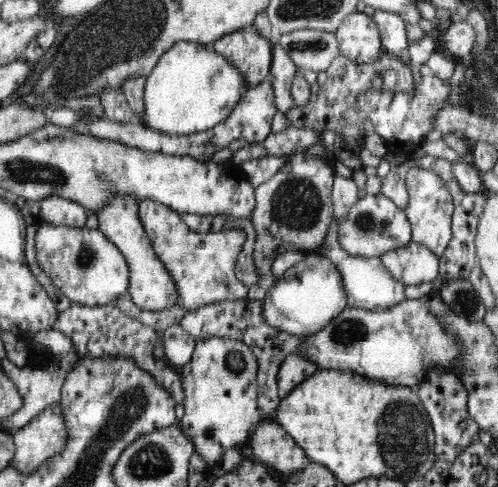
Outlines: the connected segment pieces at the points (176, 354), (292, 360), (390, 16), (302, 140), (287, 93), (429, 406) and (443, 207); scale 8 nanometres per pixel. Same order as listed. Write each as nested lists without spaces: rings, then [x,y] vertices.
[[[176,323],[163,332],[162,341],[163,354],[167,364],[182,366],[190,362],[197,340],[194,335],[184,330],[182,325]]]
[[[290,353],[282,362],[278,374],[279,396],[282,398],[286,394],[290,394],[292,389],[298,384],[302,384],[306,377],[314,374],[317,370],[317,364],[312,359],[308,359],[306,355],[300,358],[297,354]]]
[[[382,10],[374,12],[373,20],[380,31],[384,52],[392,53],[398,59],[407,61],[408,39],[406,39],[405,21],[394,12]]]
[[[289,127],[278,133],[270,132],[270,136],[266,136],[261,143],[268,149],[270,155],[291,155],[304,151],[308,146],[318,145],[318,131],[311,128]]]
[[[273,38],[272,64],[269,74],[275,93],[274,102],[280,112],[288,112],[295,106],[291,91],[297,70],[298,65],[293,62],[287,51],[279,45],[278,40]]]
[[[432,367],[415,388],[430,418],[435,433],[434,453],[437,459],[455,462],[468,446],[479,440],[480,428],[467,409],[468,393],[454,374],[446,369]]]
[[[411,167],[406,173],[404,185],[409,194],[404,212],[411,223],[412,241],[429,248],[436,256],[442,256],[451,239],[451,223],[455,207],[452,195],[440,176],[430,169]]]

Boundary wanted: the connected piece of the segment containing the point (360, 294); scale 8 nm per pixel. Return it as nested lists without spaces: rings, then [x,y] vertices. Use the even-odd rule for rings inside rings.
[[[333,219],[321,246],[310,253],[327,258],[336,265],[340,274],[342,274],[347,294],[347,306],[349,308],[356,307],[359,309],[380,311],[392,309],[392,306],[400,305],[400,302],[407,300],[404,293],[405,284],[392,277],[379,257],[355,257],[340,247],[338,234],[341,230],[342,221]]]

